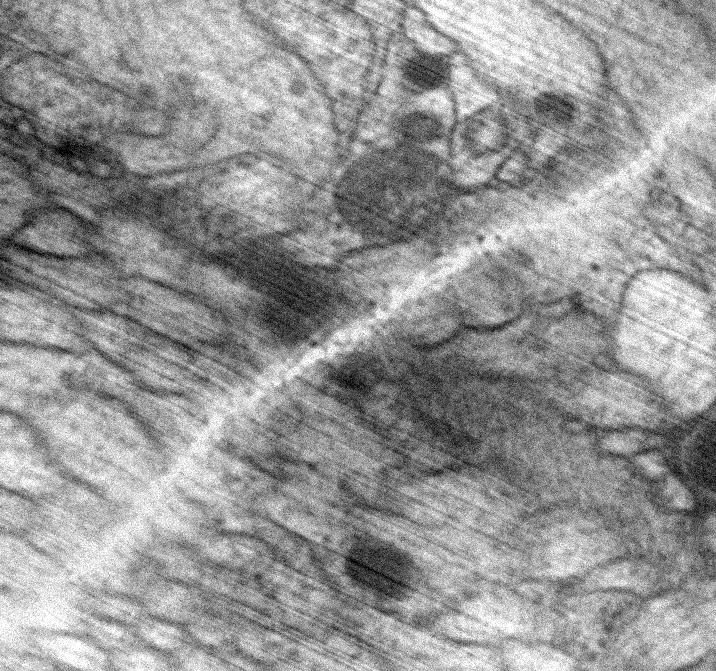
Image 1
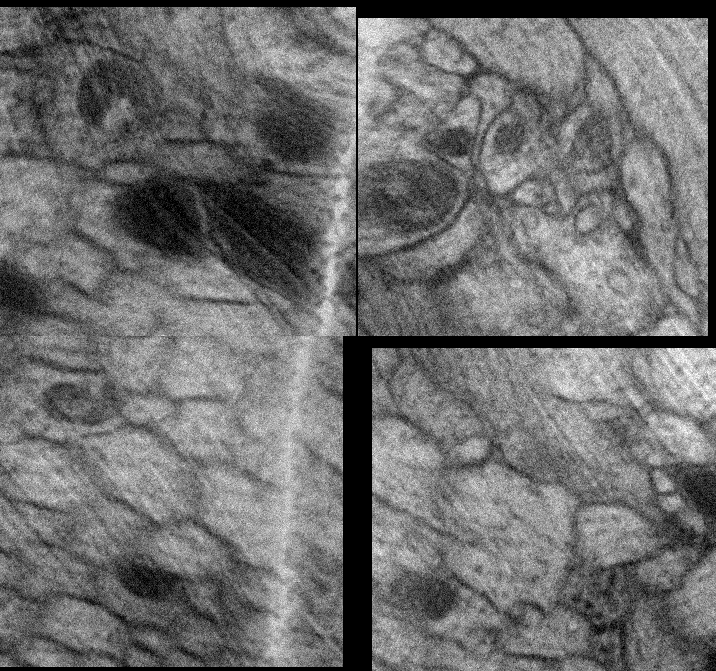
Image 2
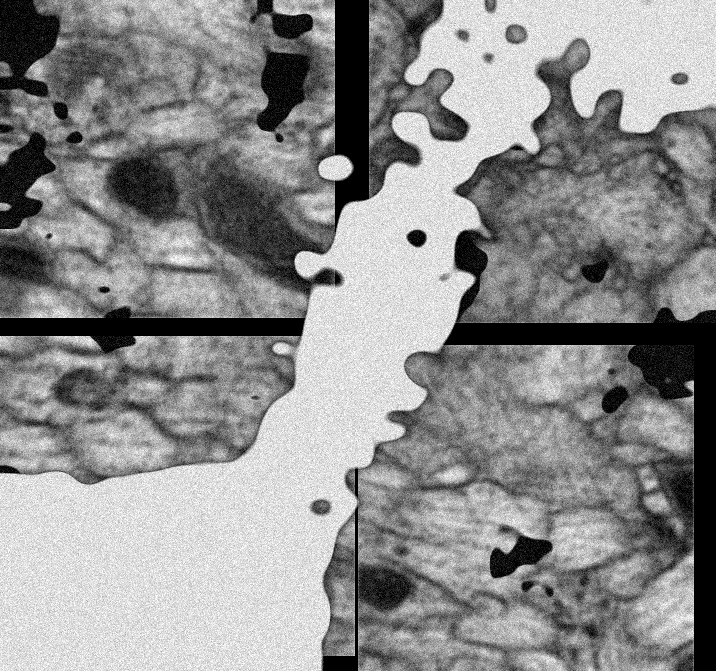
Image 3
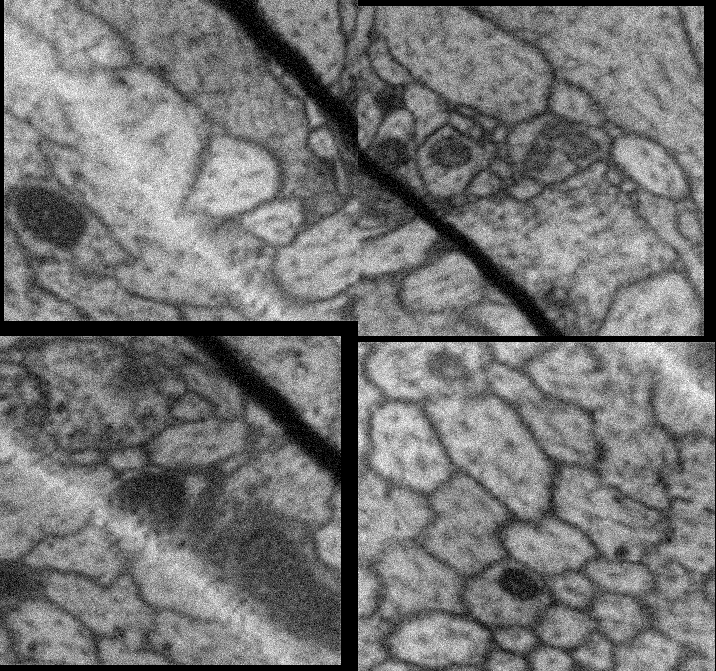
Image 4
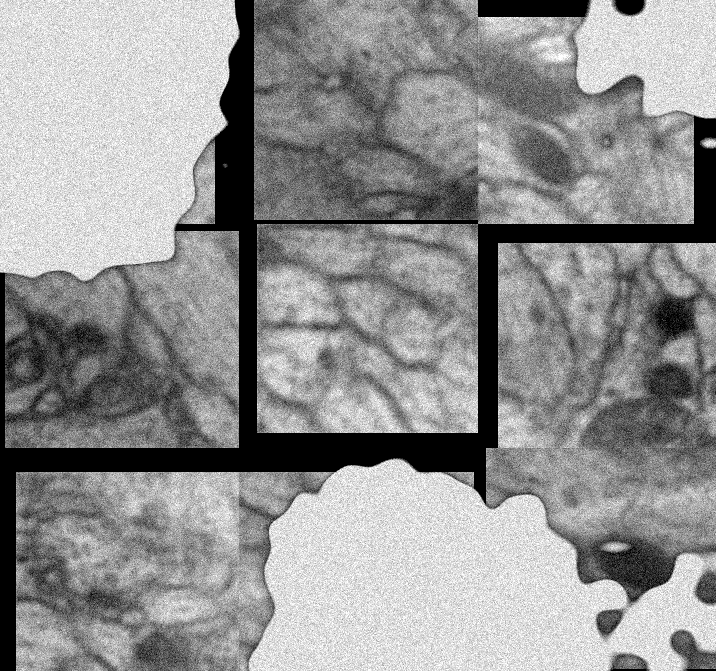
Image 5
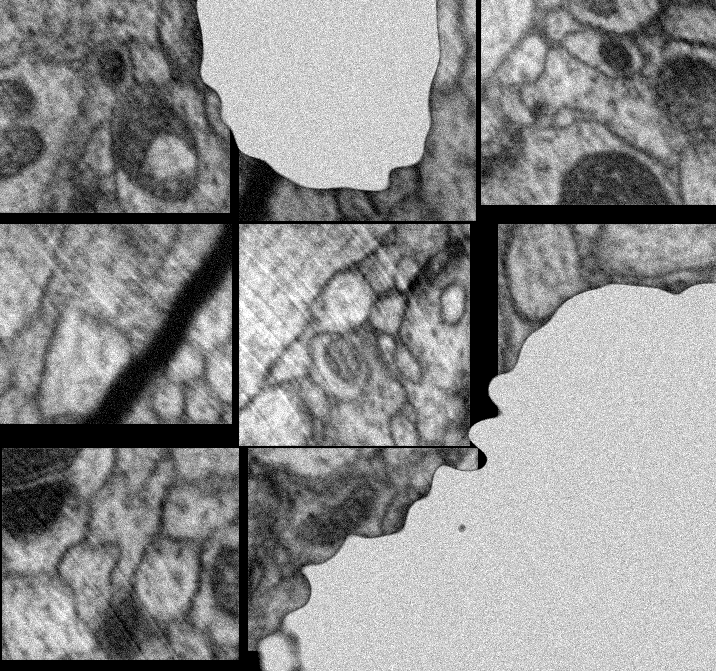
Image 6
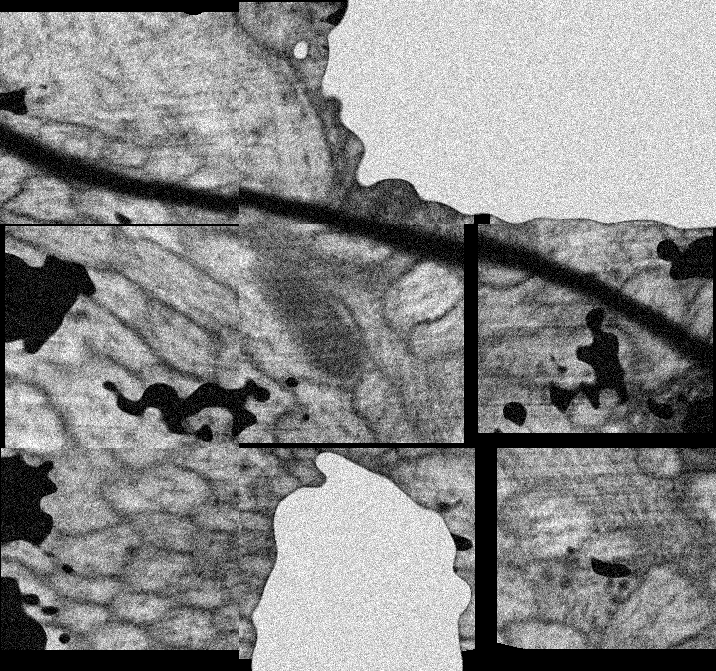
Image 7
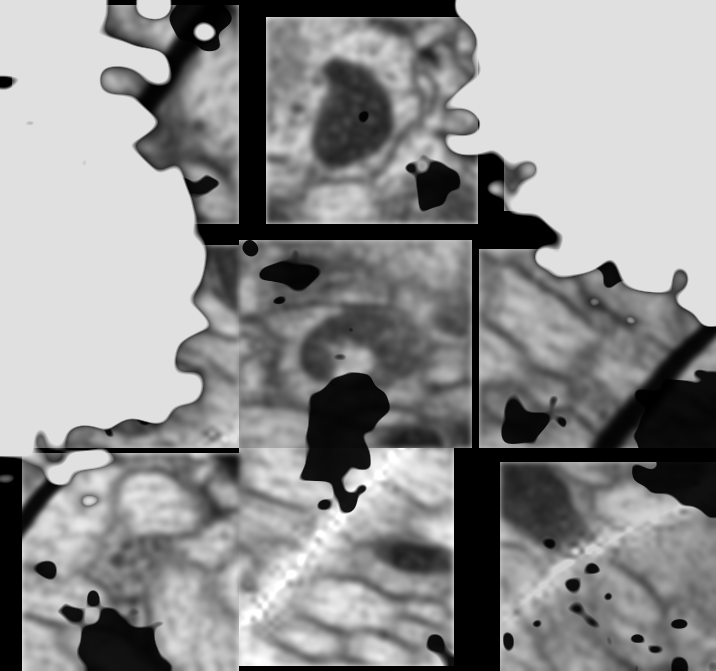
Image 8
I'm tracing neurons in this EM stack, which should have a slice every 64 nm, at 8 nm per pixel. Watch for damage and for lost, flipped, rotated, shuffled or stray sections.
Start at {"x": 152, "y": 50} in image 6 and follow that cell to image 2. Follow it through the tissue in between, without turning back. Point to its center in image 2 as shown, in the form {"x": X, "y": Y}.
{"x": 178, "y": 125}

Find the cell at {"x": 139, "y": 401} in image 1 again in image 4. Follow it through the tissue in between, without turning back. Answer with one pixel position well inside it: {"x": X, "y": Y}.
{"x": 564, "y": 432}

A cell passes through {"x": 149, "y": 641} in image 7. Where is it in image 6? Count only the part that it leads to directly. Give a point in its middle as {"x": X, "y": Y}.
{"x": 227, "y": 369}

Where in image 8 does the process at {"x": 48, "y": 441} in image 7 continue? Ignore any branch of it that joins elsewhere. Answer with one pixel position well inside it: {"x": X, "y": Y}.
{"x": 286, "y": 471}

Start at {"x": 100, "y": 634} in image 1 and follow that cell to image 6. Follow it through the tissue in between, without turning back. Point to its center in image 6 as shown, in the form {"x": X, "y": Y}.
{"x": 204, "y": 407}

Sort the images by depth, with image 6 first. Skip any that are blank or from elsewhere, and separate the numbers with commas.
6, 8, 2, 3, 4, 5, 1, 7

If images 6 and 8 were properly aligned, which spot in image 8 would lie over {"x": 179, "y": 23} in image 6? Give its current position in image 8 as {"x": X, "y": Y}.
{"x": 279, "y": 181}

